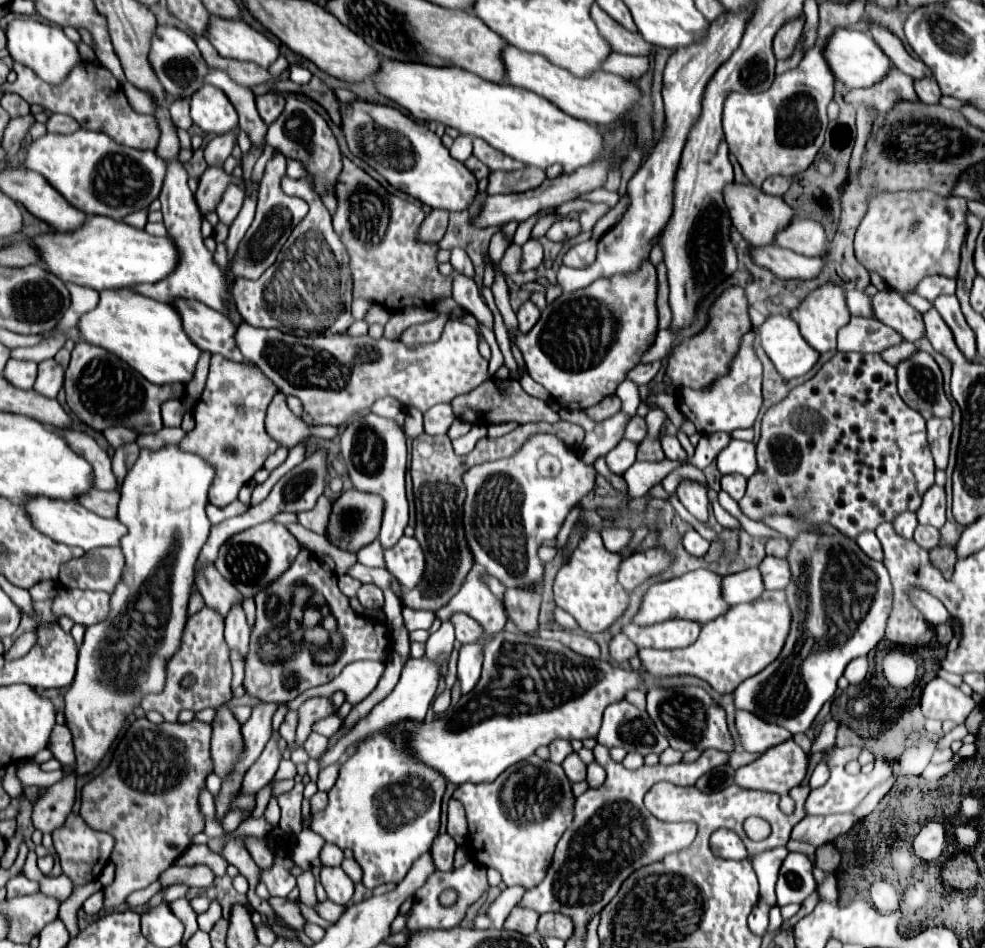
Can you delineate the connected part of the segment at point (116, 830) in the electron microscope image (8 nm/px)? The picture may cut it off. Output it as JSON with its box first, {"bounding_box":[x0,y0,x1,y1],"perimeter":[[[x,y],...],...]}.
{"bounding_box":[81,718,213,910],"perimeter":[[[139,718],[135,720],[129,730],[119,738],[119,742],[115,744],[115,750],[113,750],[113,760],[109,764],[107,770],[103,770],[101,776],[93,778],[91,782],[87,782],[81,790],[81,818],[93,828],[93,830],[99,830],[99,832],[107,832],[115,838],[115,848],[111,852],[111,860],[115,862],[117,866],[117,872],[115,872],[115,882],[105,888],[105,910],[113,910],[117,906],[121,906],[125,902],[125,898],[135,892],[135,890],[143,890],[147,888],[151,882],[155,882],[159,878],[161,872],[165,872],[169,866],[173,866],[173,862],[189,848],[191,840],[195,834],[203,832],[205,828],[205,816],[201,814],[199,810],[199,794],[205,790],[205,780],[207,776],[213,772],[213,760],[211,760],[211,754],[209,754],[209,742],[211,742],[211,724],[207,722],[201,722],[201,720],[191,720],[187,724],[181,724],[181,722],[163,722],[163,724],[153,724],[149,722],[147,718]]]}

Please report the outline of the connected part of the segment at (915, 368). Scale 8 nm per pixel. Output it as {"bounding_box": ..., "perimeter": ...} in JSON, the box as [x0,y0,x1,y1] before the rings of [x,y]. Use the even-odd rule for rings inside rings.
{"bounding_box":[897,352,951,418],"perimeter":[[[917,352],[909,360],[897,366],[899,394],[903,402],[917,410],[923,418],[951,418],[951,402],[943,390],[943,374],[937,362],[925,354]]]}

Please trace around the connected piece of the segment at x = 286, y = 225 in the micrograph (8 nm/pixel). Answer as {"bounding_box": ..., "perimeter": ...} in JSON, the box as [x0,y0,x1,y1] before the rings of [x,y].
{"bounding_box":[231,152,309,280],"perimeter":[[[275,152],[273,158],[265,166],[265,176],[263,176],[261,186],[259,186],[255,220],[249,226],[245,238],[241,240],[239,252],[235,254],[235,260],[233,260],[233,266],[231,266],[235,278],[241,278],[243,276],[243,278],[249,278],[249,280],[257,280],[267,270],[267,266],[271,266],[275,262],[275,258],[277,258],[281,246],[287,242],[287,236],[291,234],[291,230],[309,212],[309,208],[307,208],[307,204],[303,200],[293,198],[293,196],[287,196],[281,190],[281,180],[285,176],[285,170],[287,170],[287,158],[283,158],[281,152]]]}

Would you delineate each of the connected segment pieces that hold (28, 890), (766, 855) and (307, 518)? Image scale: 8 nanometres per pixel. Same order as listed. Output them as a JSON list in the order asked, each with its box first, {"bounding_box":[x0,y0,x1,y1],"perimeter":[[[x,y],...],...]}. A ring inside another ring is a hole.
[{"bounding_box":[7,874,39,898],"perimeter":[[[17,874],[17,876],[13,876],[13,878],[7,882],[7,894],[9,894],[9,898],[25,896],[25,894],[35,894],[37,890],[39,890],[39,882],[29,880],[29,878],[25,878],[23,874]]]},{"bounding_box":[753,848,787,906],"perimeter":[[[775,848],[771,852],[763,852],[763,854],[755,856],[755,860],[753,860],[755,872],[759,876],[759,884],[761,884],[761,900],[767,902],[769,906],[773,906],[777,902],[775,882],[777,882],[777,874],[779,874],[779,868],[781,868],[785,856],[787,856],[785,848]]]},{"bounding_box":[299,496,331,534],"perimeter":[[[321,496],[315,504],[315,508],[299,514],[299,524],[307,530],[313,530],[317,534],[327,534],[327,522],[331,516],[331,500],[327,496]]]}]

